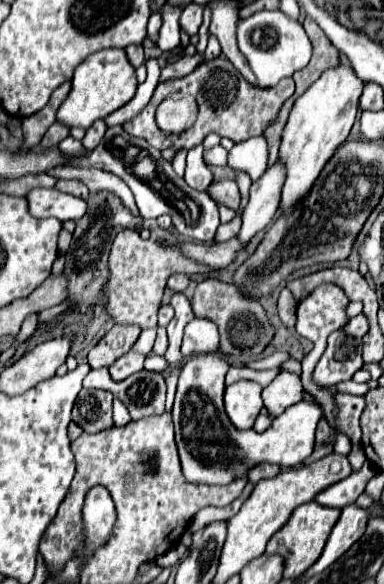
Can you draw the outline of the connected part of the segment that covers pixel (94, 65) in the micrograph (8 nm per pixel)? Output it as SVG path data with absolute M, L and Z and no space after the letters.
M103 49L89 55L73 75L73 89L69 97L57 111L57 121L67 127L83 127L89 129L97 119L105 119L125 103L129 103L137 89L135 67L131 67L123 49Z

